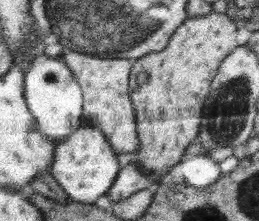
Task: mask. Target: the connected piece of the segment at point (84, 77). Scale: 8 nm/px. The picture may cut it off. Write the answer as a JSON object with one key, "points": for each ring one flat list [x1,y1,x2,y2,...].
{"points":[[65,50,64,61,71,68,83,88,84,125,103,129,112,148,118,153,134,153,139,150,140,139,136,131,136,115,131,101,131,70,134,59,111,59]]}

